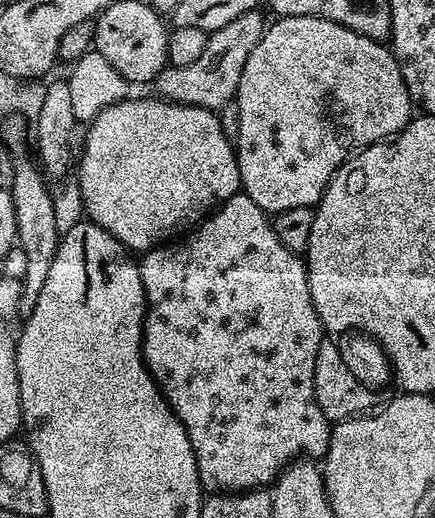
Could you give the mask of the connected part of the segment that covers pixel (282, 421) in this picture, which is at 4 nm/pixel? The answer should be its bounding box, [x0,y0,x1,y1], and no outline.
[137,191,331,494]

